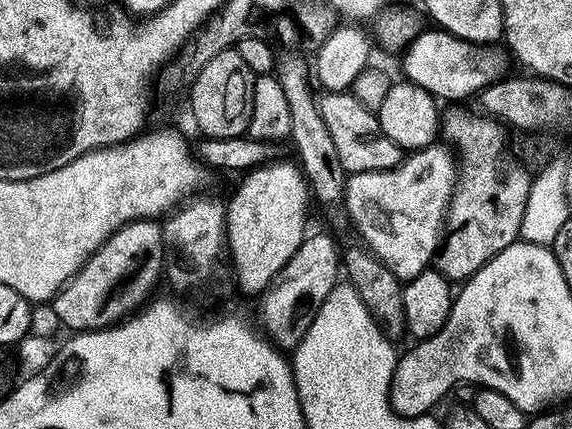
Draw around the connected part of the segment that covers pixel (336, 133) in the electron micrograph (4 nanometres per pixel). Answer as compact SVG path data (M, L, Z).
M322 91L317 96L317 109L325 126L327 134L331 134L331 142L335 142L335 151L339 154L339 162L346 173L354 172L385 172L394 168L403 159L403 150L383 134L377 121L377 113L368 108L352 91L327 92Z

